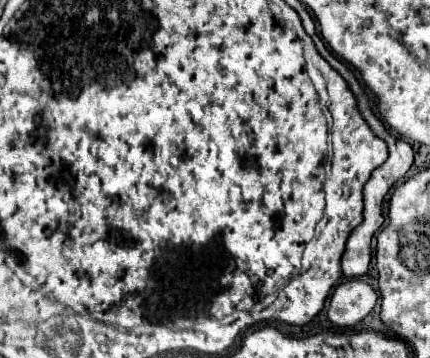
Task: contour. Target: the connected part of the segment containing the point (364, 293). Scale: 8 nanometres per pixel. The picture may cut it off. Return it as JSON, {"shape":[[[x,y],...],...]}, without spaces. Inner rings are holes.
{"shape":[[[342,281],[330,299],[328,319],[338,327],[352,327],[374,309],[376,301],[376,291],[364,281]]]}

